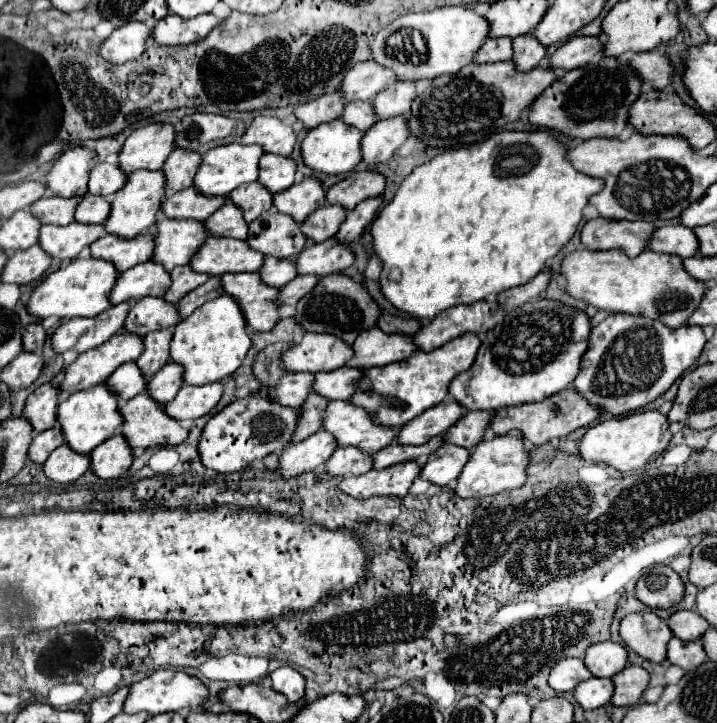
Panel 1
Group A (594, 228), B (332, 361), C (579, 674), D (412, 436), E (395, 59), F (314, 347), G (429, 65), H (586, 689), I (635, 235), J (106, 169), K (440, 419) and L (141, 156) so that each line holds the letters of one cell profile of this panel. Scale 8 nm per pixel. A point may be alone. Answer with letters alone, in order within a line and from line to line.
A I
B F
C
D K
E G
H
J
L

